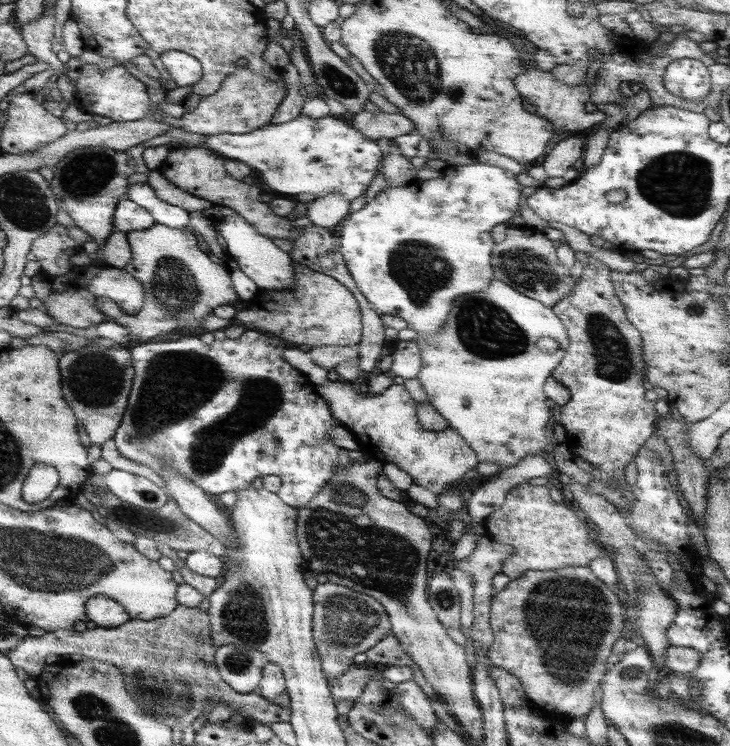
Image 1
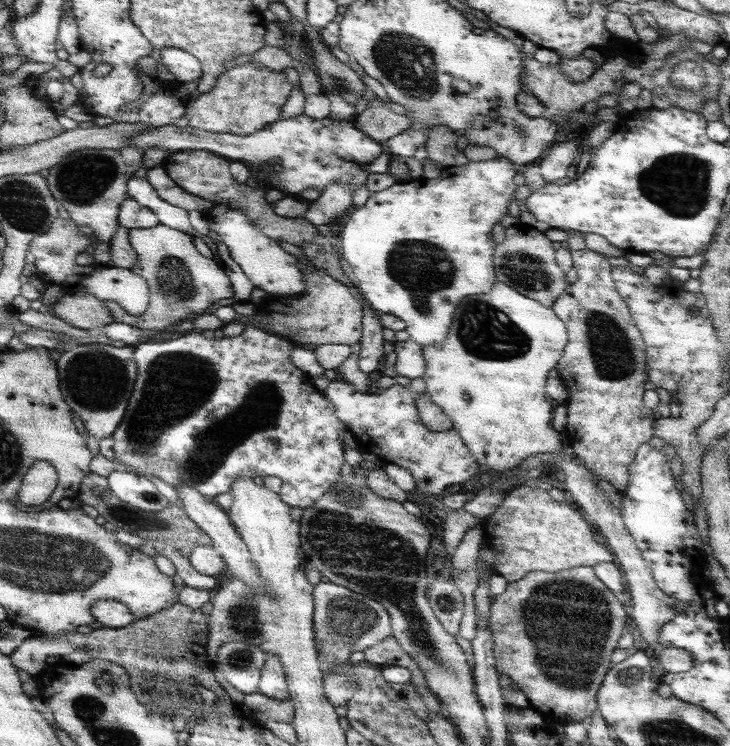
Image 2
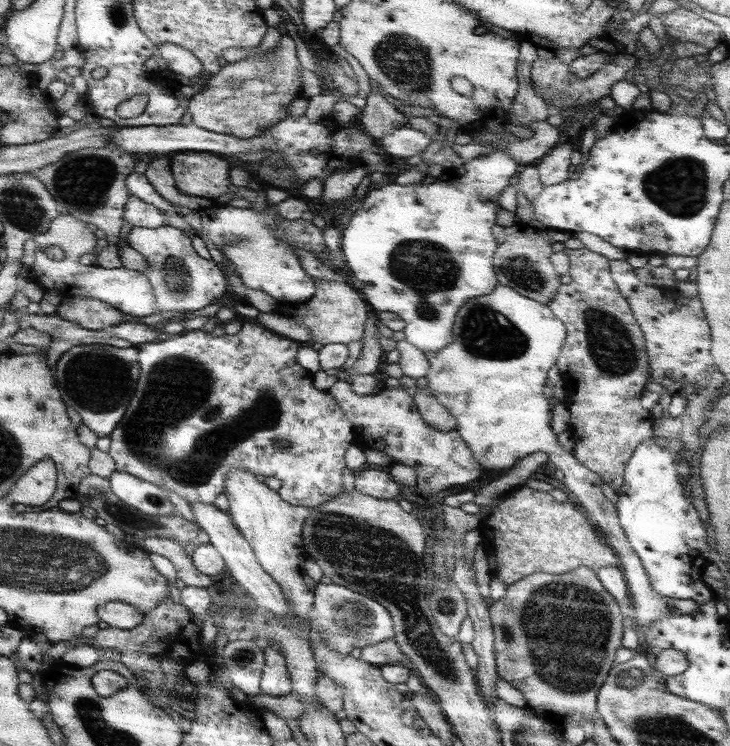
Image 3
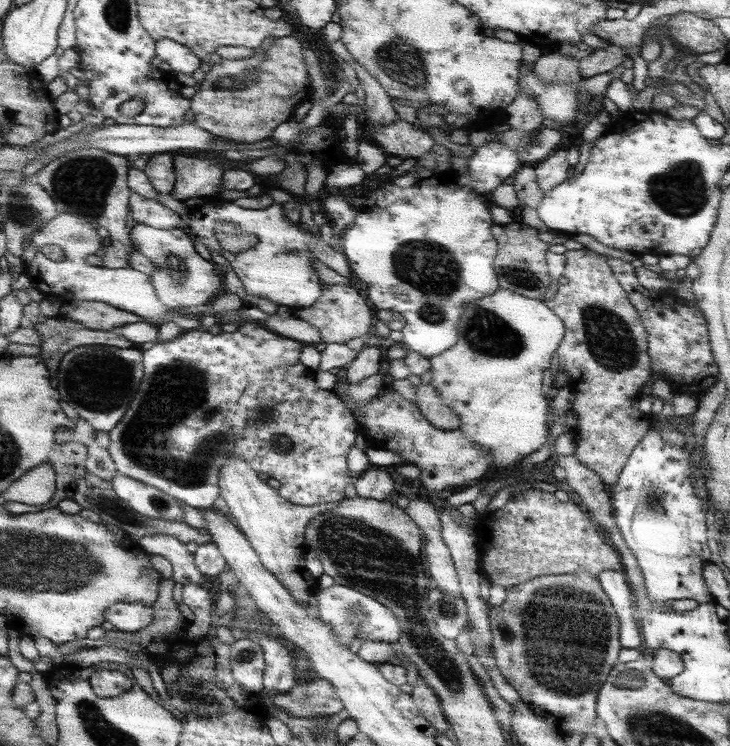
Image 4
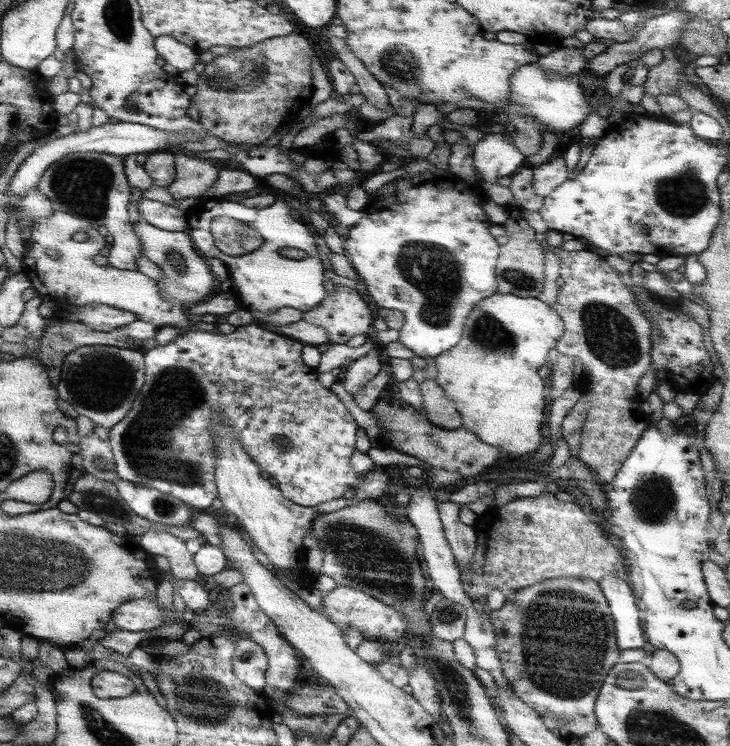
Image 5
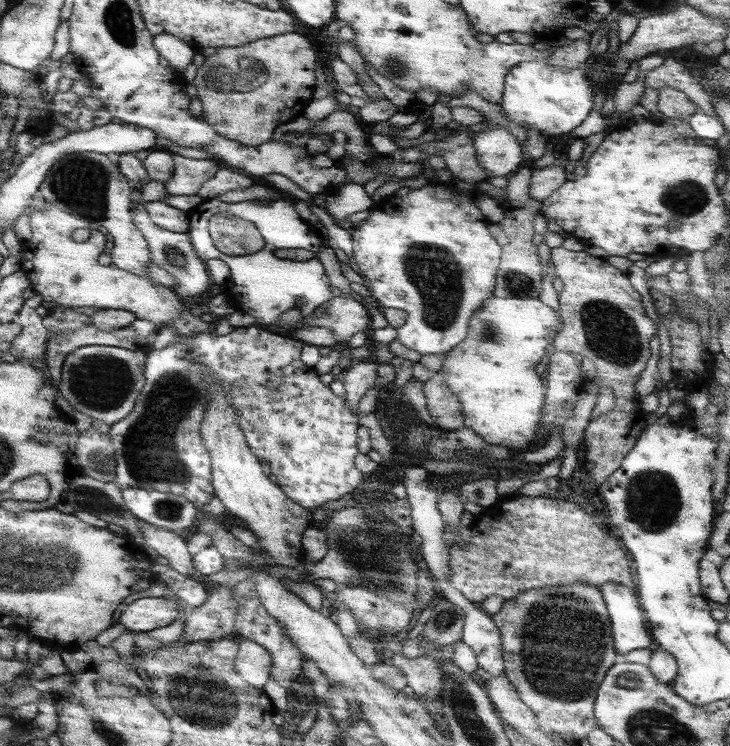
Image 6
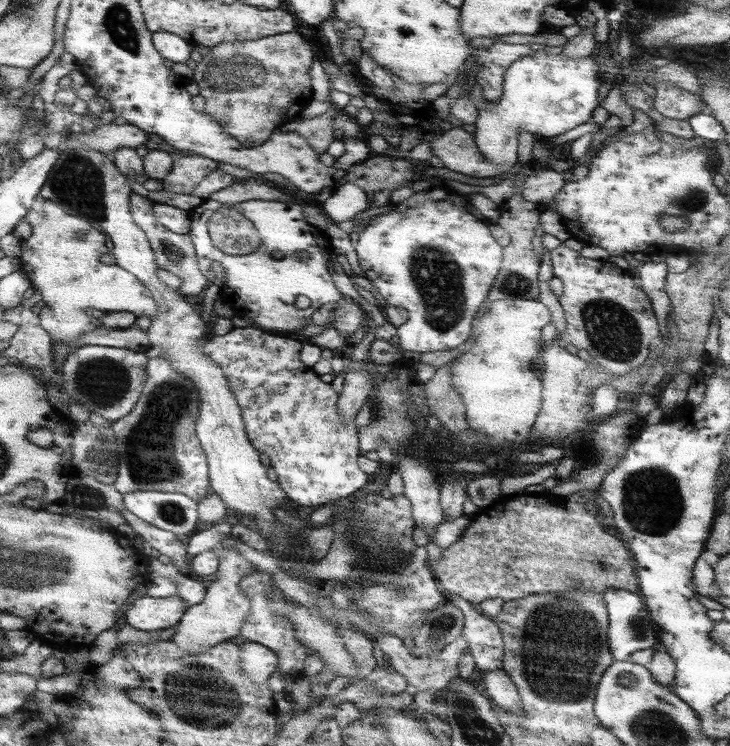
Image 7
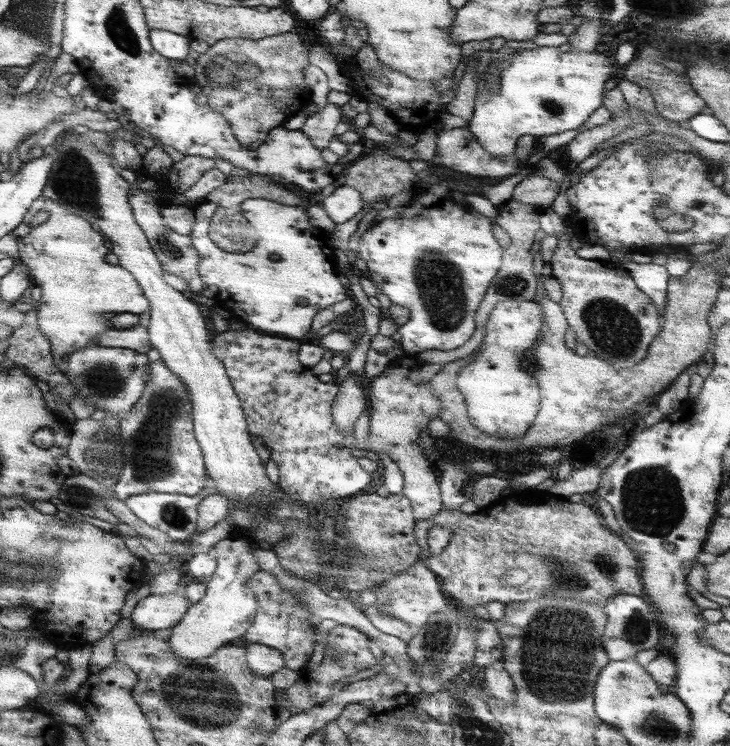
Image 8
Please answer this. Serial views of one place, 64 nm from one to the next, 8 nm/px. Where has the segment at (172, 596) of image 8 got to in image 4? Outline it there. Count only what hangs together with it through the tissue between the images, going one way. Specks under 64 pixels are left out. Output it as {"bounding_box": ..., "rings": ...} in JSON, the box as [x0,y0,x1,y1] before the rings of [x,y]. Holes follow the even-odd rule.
{"bounding_box":[102,602,152,632],"rings":[[[116,602],[108,606],[102,612],[105,621],[109,622],[113,628],[121,632],[130,632],[139,630],[141,627],[147,626],[152,619],[152,607],[143,606],[140,602]]]}

